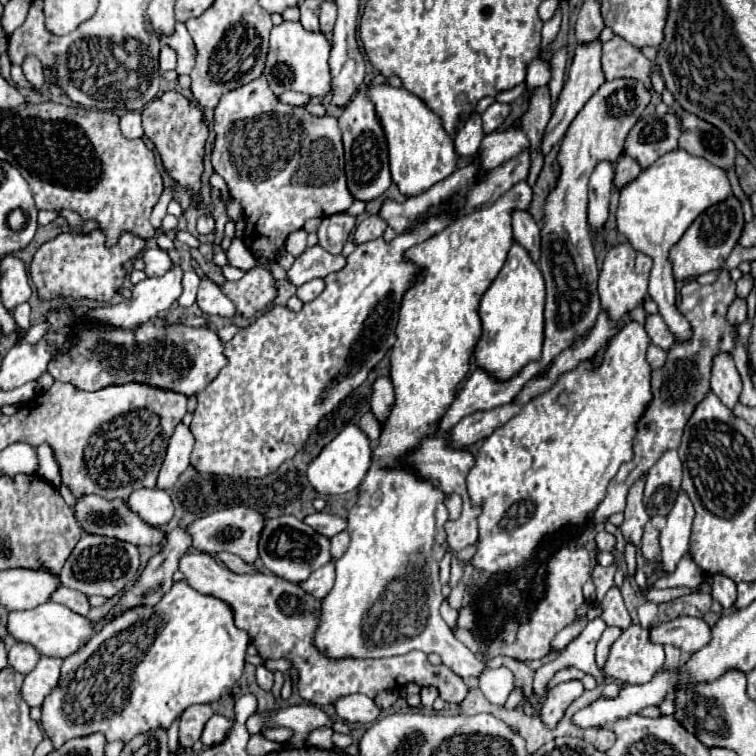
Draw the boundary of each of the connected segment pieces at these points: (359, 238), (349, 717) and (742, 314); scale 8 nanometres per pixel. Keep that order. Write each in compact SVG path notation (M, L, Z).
M371 215L357 225L357 229L353 233L353 243L361 245L361 243L369 243L373 239L379 239L379 237L383 237L385 229L387 229L387 223L381 217Z
M361 693L341 697L335 703L335 709L337 715L349 723L373 723L377 715L381 715L381 709L375 705L375 701Z
M735 299L729 307L727 319L731 325L741 325L747 321L747 301L745 299Z

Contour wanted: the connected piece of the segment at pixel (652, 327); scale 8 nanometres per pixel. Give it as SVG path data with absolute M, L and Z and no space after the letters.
M647 313L647 321L645 321L645 331L649 333L649 337L651 337L651 341L655 343L655 345L659 345L661 349L669 349L671 347L671 343L673 343L673 333L669 331L669 327L667 327L667 323L661 319L661 315L657 313L657 315L651 315L651 313Z

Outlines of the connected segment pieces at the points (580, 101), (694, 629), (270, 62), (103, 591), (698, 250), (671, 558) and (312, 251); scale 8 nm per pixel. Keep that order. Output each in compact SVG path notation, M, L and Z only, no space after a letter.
M601 41L589 43L589 45L579 45L575 49L575 57L569 69L569 77L567 83L563 85L559 97L557 97L557 105L553 109L553 115L545 127L545 139L541 141L541 153L547 155L551 151L551 147L555 143L559 143L567 131L567 127L571 125L571 121L575 119L575 115L581 111L581 107L591 99L591 95L603 85L603 71L601 71Z
M681 615L681 619L657 623L649 629L649 641L659 645L675 645L685 653L695 653L711 639L711 627L697 617Z
M283 21L271 31L271 47L263 73L267 75L269 85L277 95L293 89L299 93L323 97L331 91L329 51L331 51L331 43L321 31L305 31L299 21Z
M85 535L79 539L75 545L73 553L65 561L65 567L59 573L59 579L65 587L77 589L85 595L103 595L107 599L115 597L129 585L133 585L135 577L139 575L139 549L131 543L119 541L119 539L109 539L109 537L99 537L99 535Z
M731 195L729 199L705 209L685 231L685 235L679 239L679 243L671 249L671 261L673 261L673 277L677 281L693 279L703 273L717 271L725 259L731 255L735 245L739 243L741 231L745 227L743 219L743 201Z
M679 491L679 497L667 515L667 525L661 531L661 563L663 569L673 573L679 559L689 549L689 533L693 523L693 505L685 491Z
M321 245L309 247L287 271L287 281L291 281L295 287L301 287L315 277L327 277L329 273L341 271L345 267L345 259L347 257L343 255L331 255Z

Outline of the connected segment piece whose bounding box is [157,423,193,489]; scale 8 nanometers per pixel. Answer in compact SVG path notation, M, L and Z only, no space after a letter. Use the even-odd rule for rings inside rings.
M179 423L169 439L167 455L163 459L157 487L159 489L169 489L173 483L179 479L179 475L189 467L189 455L193 449L193 433L189 431L187 425Z

